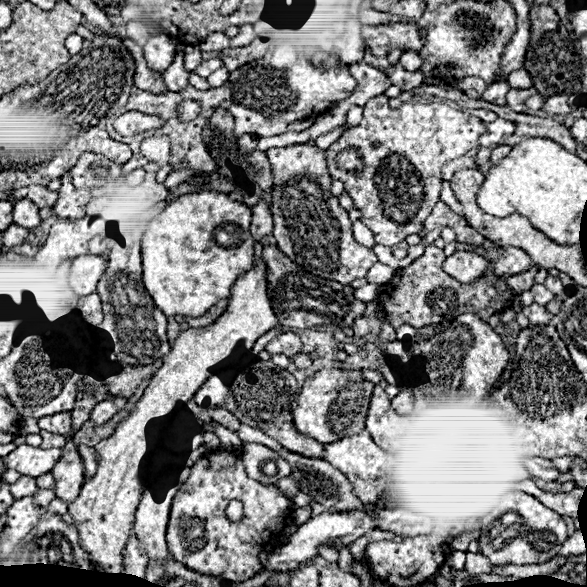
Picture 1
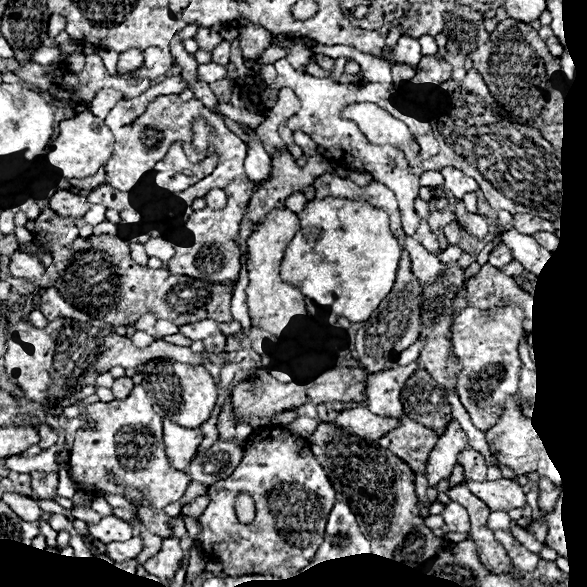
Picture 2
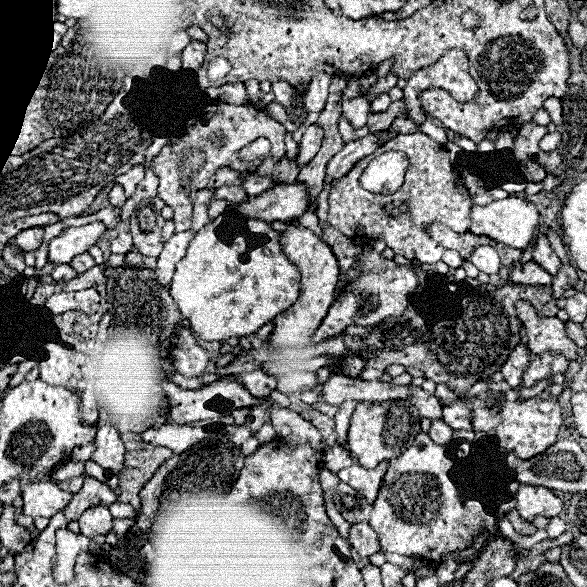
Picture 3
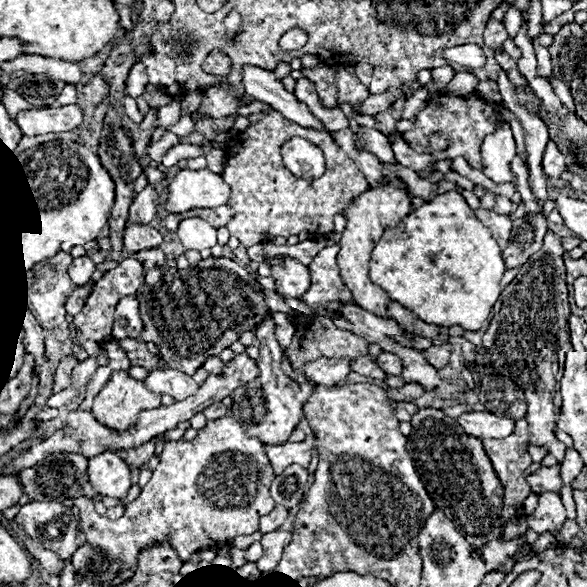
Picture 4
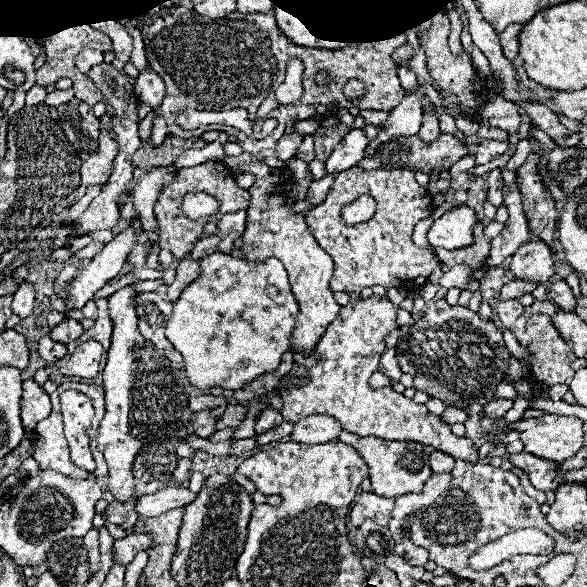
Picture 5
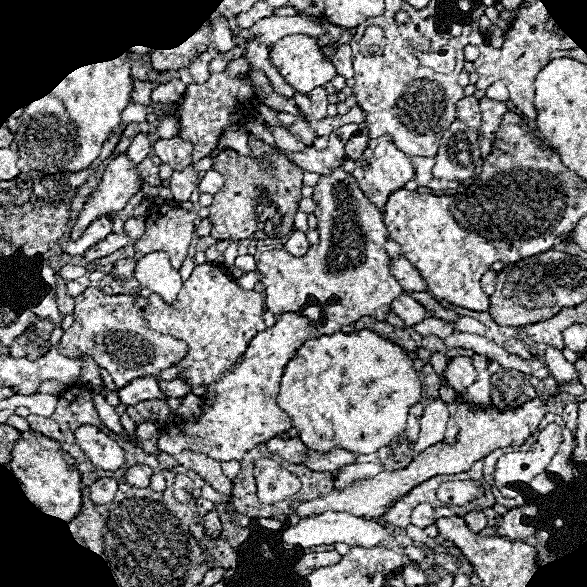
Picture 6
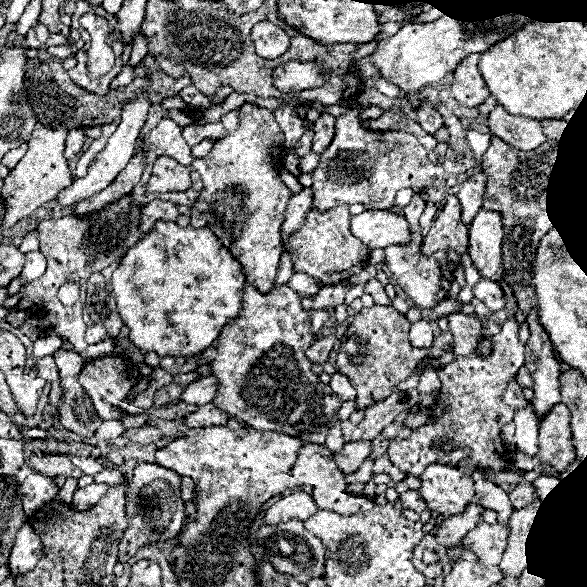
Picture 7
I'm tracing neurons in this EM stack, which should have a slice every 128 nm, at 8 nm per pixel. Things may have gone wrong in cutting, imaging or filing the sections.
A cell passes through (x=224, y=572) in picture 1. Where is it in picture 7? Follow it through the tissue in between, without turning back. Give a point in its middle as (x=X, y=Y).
(x=235, y=476)

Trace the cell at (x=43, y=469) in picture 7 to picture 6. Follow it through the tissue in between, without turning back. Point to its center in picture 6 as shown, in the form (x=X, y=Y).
(x=563, y=371)

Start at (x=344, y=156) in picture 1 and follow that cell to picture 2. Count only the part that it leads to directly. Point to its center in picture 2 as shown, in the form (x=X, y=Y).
(x=174, y=173)

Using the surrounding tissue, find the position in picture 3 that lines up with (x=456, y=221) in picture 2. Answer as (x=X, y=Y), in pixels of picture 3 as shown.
(x=123, y=231)

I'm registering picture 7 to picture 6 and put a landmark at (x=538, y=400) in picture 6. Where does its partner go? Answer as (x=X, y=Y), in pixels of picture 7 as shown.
(x=59, y=432)

